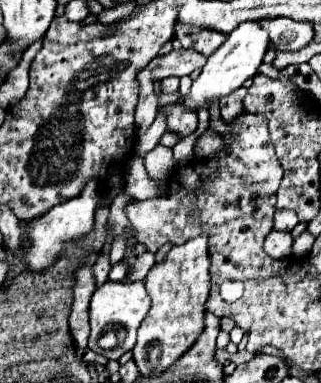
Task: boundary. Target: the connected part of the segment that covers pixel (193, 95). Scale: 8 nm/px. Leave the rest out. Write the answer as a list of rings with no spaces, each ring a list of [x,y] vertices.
[[[259,21],[241,23],[237,29],[233,29],[233,33],[229,33],[227,41],[209,57],[201,75],[193,81],[189,97],[185,97],[181,103],[189,109],[197,109],[199,105],[209,107],[211,101],[217,101],[217,99],[233,93],[235,89],[239,89],[243,85],[245,79],[255,77],[257,67],[261,65],[263,55],[269,49],[269,45],[271,45],[269,33],[265,33],[265,29],[261,29]]]

